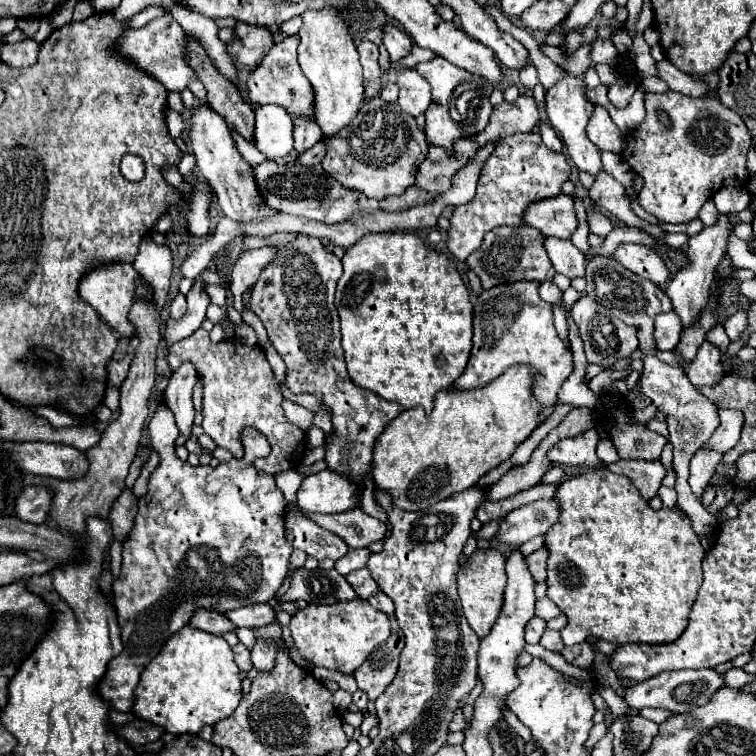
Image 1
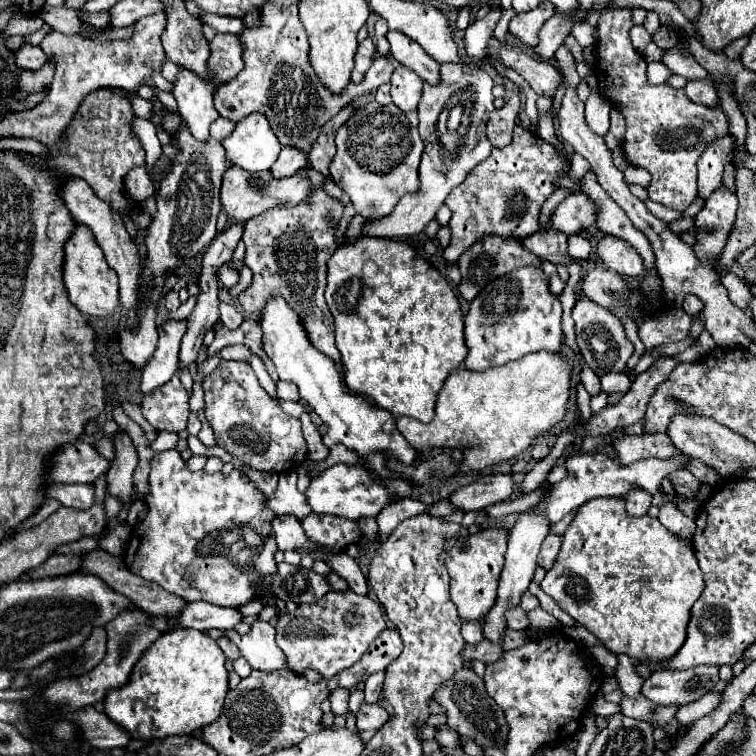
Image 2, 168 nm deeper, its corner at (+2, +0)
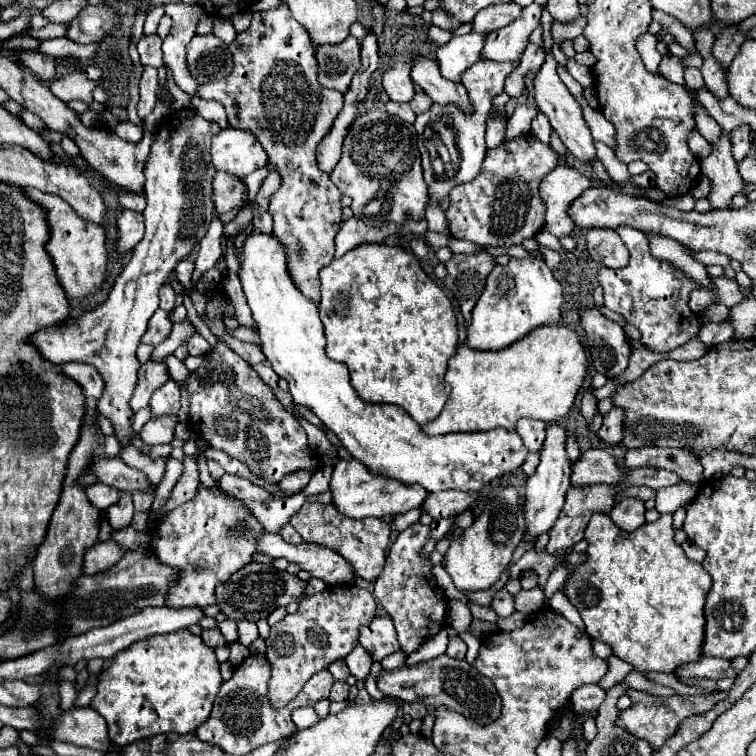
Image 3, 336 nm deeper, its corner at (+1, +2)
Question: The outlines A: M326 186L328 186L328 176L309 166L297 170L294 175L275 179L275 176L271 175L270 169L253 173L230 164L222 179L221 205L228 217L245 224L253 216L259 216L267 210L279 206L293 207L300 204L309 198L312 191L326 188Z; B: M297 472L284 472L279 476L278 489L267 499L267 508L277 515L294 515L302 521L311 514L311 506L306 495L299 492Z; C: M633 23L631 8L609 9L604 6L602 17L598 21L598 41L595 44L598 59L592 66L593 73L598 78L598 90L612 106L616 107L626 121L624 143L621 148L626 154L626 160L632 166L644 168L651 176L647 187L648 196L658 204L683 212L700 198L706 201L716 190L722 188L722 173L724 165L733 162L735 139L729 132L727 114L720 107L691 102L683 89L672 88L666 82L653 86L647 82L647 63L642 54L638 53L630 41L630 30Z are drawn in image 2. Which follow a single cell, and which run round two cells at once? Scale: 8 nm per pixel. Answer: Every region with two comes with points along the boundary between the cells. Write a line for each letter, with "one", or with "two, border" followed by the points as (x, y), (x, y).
A: one
B: one
C: two, border (729, 135), (716, 139), (696, 162), (696, 187), (699, 197)

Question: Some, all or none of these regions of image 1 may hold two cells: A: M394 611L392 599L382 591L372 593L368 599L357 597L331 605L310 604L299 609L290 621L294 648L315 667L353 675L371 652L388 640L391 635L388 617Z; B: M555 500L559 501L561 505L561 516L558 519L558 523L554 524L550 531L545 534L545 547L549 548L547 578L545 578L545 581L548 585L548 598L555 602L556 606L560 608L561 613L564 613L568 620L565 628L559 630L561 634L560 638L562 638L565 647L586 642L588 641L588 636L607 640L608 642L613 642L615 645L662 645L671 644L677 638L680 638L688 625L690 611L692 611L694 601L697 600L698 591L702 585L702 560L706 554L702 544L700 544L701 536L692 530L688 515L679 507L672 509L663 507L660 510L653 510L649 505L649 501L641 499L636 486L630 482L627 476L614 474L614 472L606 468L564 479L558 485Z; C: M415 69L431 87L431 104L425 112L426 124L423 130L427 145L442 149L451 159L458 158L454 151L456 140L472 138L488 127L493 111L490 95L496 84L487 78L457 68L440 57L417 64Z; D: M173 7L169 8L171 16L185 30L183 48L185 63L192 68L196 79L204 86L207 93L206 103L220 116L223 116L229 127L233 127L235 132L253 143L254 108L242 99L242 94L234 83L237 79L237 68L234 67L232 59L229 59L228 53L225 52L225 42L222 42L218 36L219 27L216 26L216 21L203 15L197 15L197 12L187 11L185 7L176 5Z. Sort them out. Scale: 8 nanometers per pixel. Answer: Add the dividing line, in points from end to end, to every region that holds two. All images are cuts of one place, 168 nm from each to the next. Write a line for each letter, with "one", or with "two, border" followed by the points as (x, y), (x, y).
A: two, border (367, 599), (374, 607), (379, 608), (388, 616)
B: one
C: one
D: two, border (185, 33), (199, 41), (207, 51), (207, 55), (212, 63), (233, 82)

